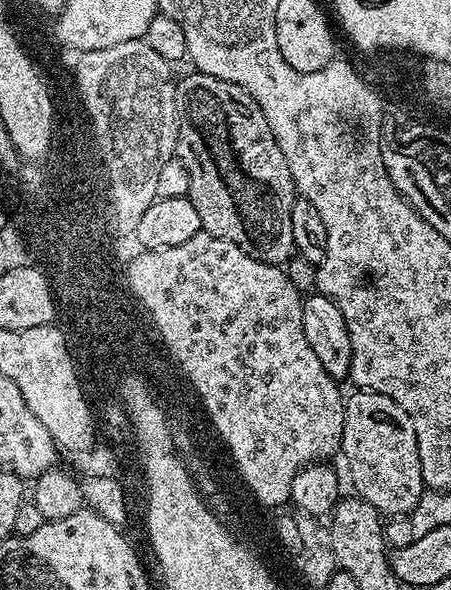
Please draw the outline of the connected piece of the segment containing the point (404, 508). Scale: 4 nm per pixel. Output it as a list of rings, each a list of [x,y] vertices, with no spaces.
[[[363,389],[353,390],[353,395],[347,396],[344,404],[344,424],[342,425],[342,441],[340,442],[340,451],[344,459],[348,462],[348,471],[352,474],[352,483],[356,486],[355,494],[361,499],[365,499],[368,504],[376,511],[380,512],[384,517],[404,517],[417,506],[421,506],[424,492],[426,490],[424,482],[422,481],[422,461],[418,461],[418,441],[414,433],[414,425],[410,421],[410,417],[404,412],[401,407],[394,405],[394,401],[390,401],[390,397],[386,397],[382,393],[374,393],[373,391],[365,391]]]

